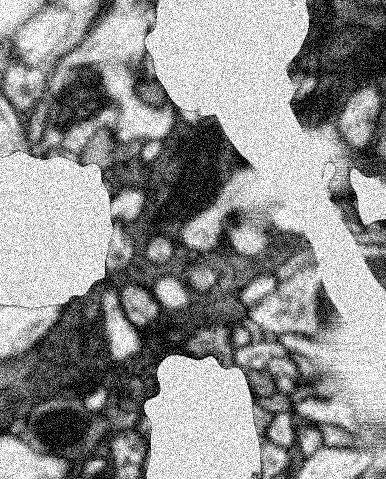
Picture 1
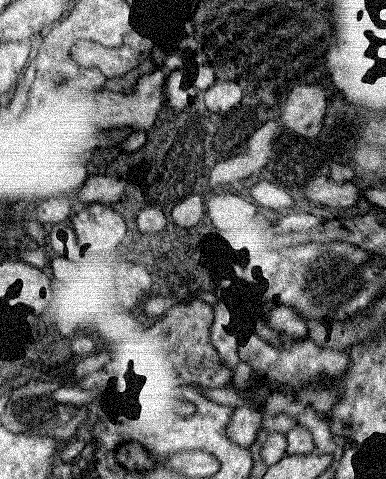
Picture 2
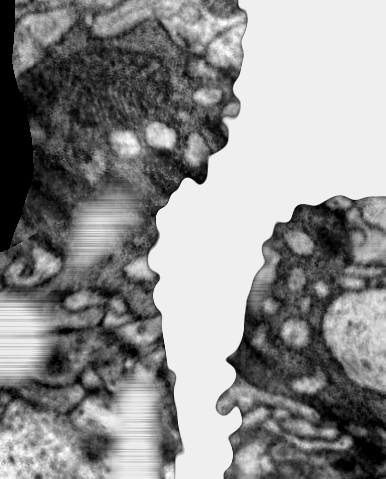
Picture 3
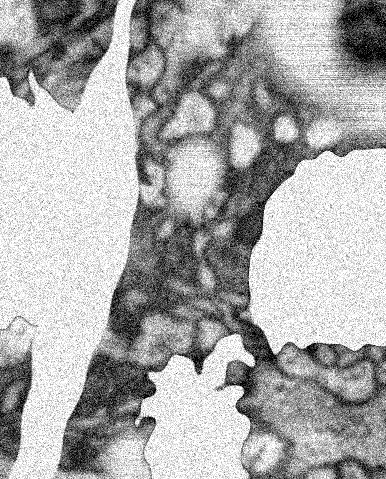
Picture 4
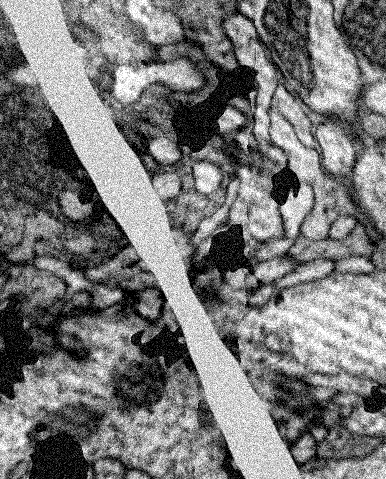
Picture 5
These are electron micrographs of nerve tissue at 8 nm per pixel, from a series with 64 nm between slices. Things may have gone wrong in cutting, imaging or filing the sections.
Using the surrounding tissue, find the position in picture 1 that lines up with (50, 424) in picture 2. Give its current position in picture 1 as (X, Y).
(72, 443)

